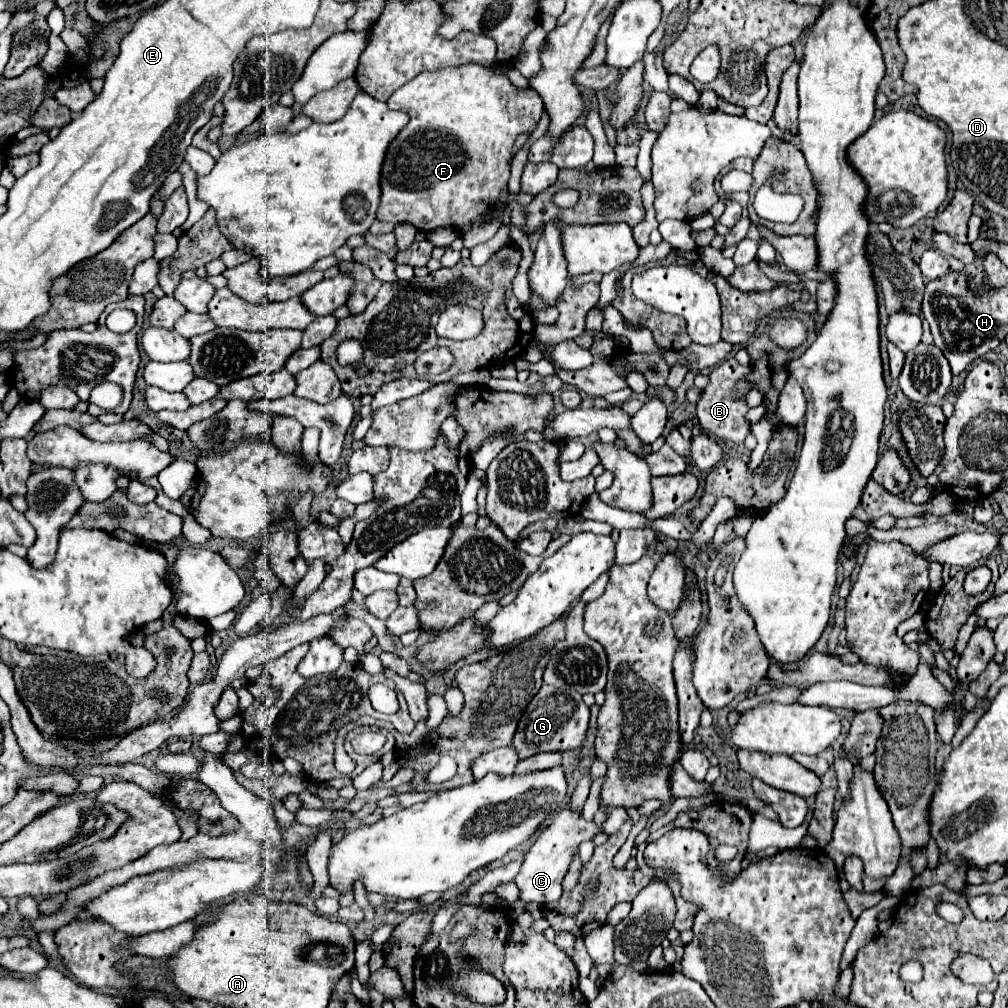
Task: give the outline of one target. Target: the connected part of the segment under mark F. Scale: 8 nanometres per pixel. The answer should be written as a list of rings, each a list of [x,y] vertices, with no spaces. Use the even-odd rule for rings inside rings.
[[[466,64],[466,66],[458,66],[458,68],[442,68],[442,70],[434,70],[434,72],[424,72],[420,76],[416,76],[414,80],[410,80],[408,84],[404,84],[402,88],[398,88],[390,98],[388,98],[388,108],[392,110],[404,110],[410,114],[410,122],[408,126],[394,138],[394,142],[390,144],[388,148],[388,154],[386,154],[386,160],[384,160],[384,166],[382,166],[382,204],[378,208],[378,220],[386,220],[386,222],[392,222],[392,224],[402,224],[402,222],[408,222],[412,226],[416,226],[420,232],[430,232],[430,230],[436,230],[440,226],[444,228],[454,228],[454,230],[460,230],[460,238],[464,242],[466,248],[474,248],[476,244],[482,244],[486,240],[490,240],[498,228],[502,226],[500,218],[498,216],[490,216],[494,212],[500,212],[504,202],[500,200],[502,194],[506,192],[508,188],[508,176],[510,176],[510,160],[512,160],[512,148],[514,148],[514,142],[518,140],[520,134],[528,132],[532,134],[536,128],[538,128],[538,122],[542,118],[542,98],[536,94],[536,90],[532,88],[516,88],[508,76],[500,76],[500,72],[496,72],[492,66],[482,66],[482,64]]]

